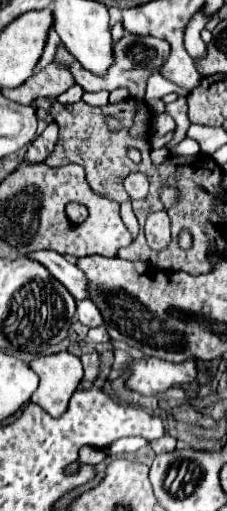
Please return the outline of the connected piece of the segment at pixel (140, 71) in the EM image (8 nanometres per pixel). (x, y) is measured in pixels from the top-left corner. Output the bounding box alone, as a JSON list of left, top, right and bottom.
[55,33,169,137]

